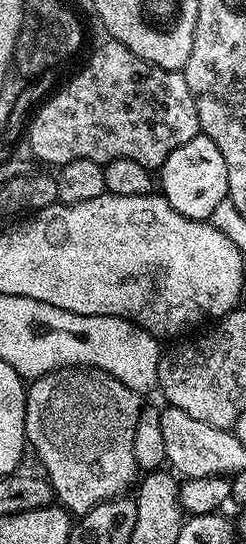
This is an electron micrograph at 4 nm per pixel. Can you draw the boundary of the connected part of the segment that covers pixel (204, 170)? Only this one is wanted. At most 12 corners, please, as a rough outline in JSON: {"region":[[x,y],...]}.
{"region":[[205,134],[174,148],[158,190],[182,216],[226,201],[226,160]]}

